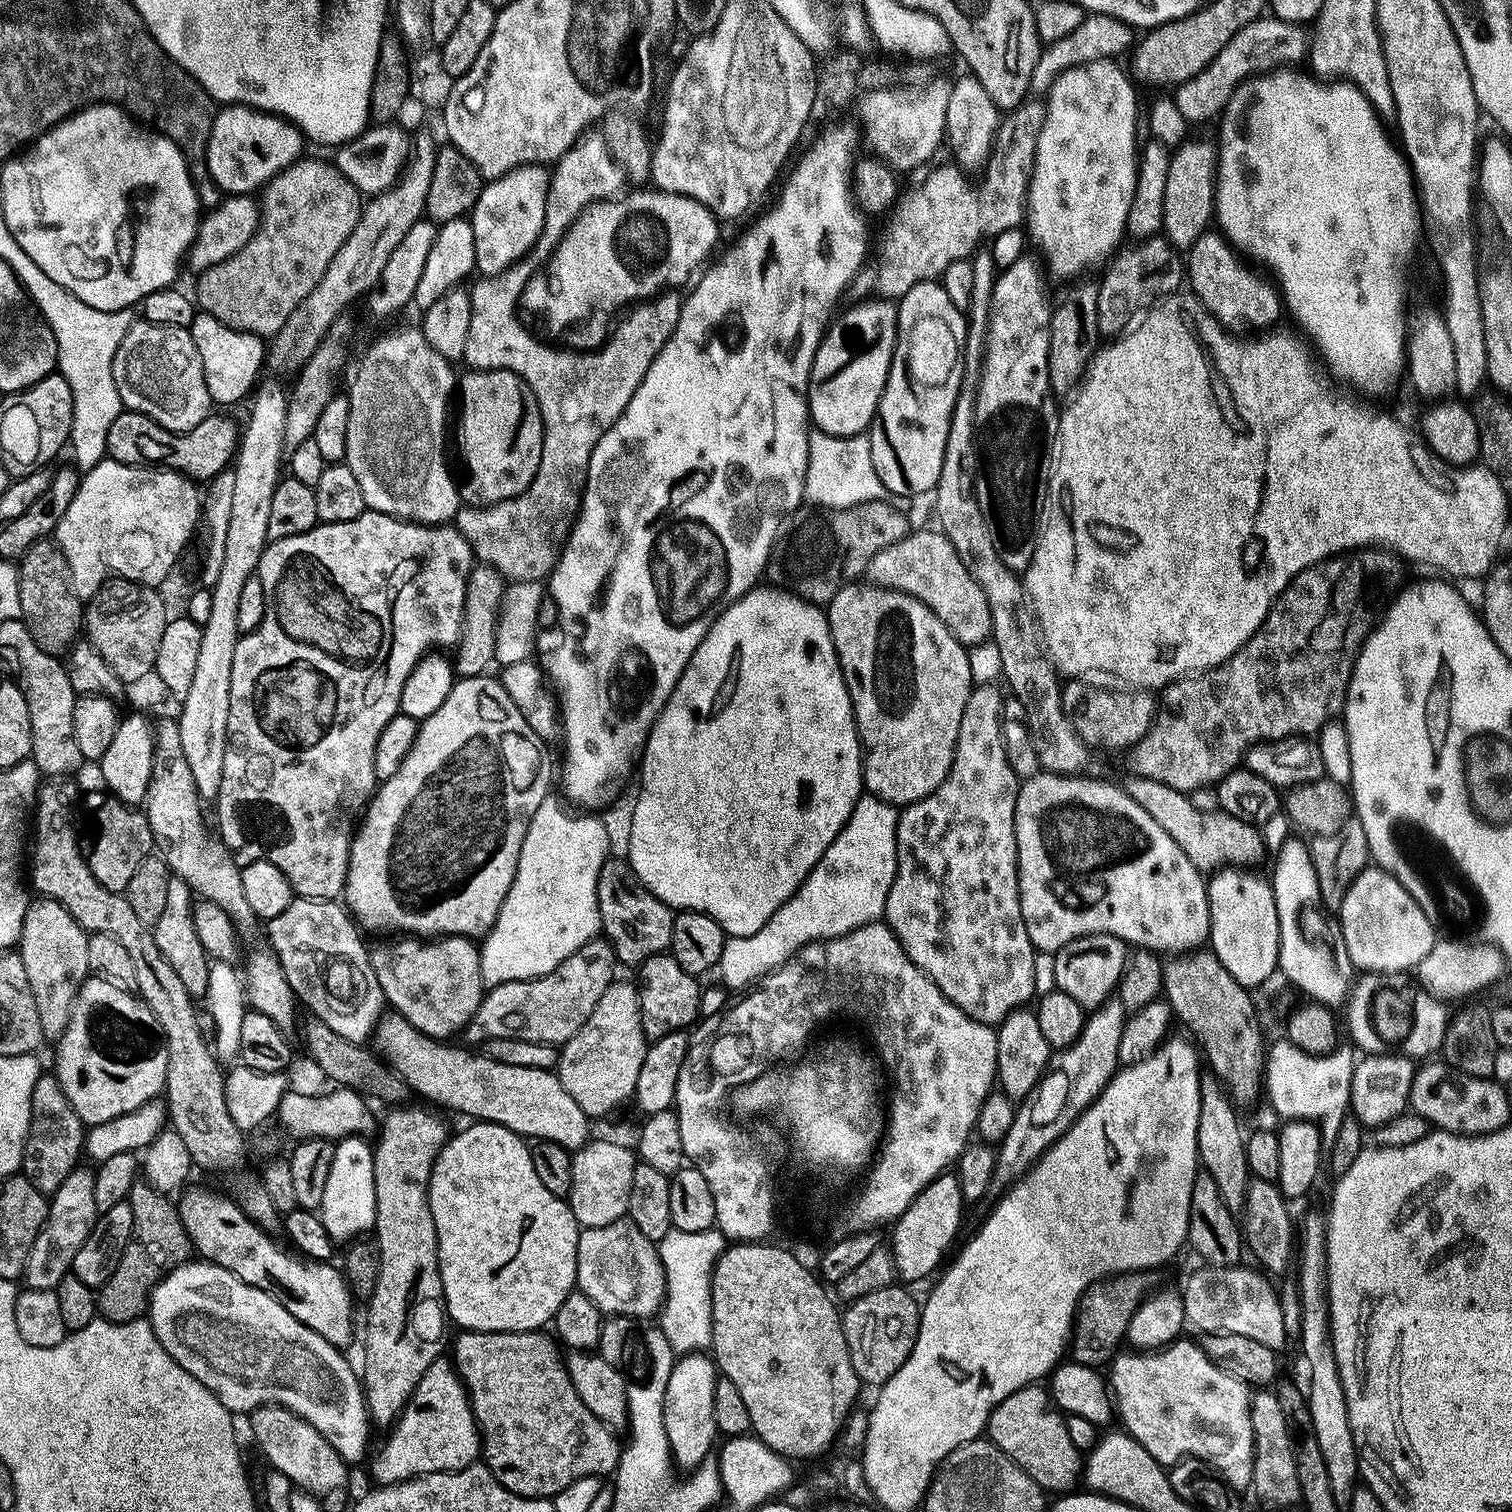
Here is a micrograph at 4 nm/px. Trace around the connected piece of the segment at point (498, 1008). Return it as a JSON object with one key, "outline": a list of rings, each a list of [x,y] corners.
{"outline":[[[607,939],[591,940],[578,954],[566,958],[558,970],[537,980],[510,982],[485,995],[478,1014],[466,1029],[467,1043],[487,1045],[489,1040],[521,1040],[563,1046],[571,1042],[598,1009],[602,996],[617,979],[616,951]]]}

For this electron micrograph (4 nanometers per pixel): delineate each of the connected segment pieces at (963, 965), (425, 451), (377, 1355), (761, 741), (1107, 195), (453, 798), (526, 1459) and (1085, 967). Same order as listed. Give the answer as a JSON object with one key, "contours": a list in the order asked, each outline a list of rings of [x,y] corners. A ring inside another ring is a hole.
{"contours":[[[[982,684],[973,687],[970,694],[970,702],[966,702],[966,714],[962,714],[962,730],[958,734],[958,746],[956,757],[952,763],[950,774],[942,786],[930,798],[926,798],[917,804],[910,804],[899,813],[898,822],[898,876],[894,886],[890,890],[890,898],[886,902],[884,916],[892,933],[900,939],[901,946],[906,954],[928,977],[931,978],[970,1018],[974,1018],[980,1024],[999,1026],[1010,1014],[1021,1011],[1034,997],[1036,992],[1036,959],[1038,953],[1030,942],[1030,934],[1026,934],[1026,922],[1022,918],[1022,902],[1020,901],[1020,865],[1018,864],[1018,842],[1016,841],[1016,795],[1020,793],[1020,784],[1014,779],[1011,764],[1007,760],[1007,750],[1004,746],[1003,726],[1001,716],[1004,712],[1006,701],[1005,694],[999,692],[996,684]]],[[[420,330],[386,337],[365,354],[364,360],[350,391],[346,462],[362,485],[369,509],[413,524],[444,526],[455,521],[462,511],[461,489],[452,481],[448,460],[444,457],[448,403],[458,388],[458,376],[452,373],[453,365],[432,349]]],[[[400,1106],[392,1112],[388,1117],[383,1118],[382,1127],[378,1132],[378,1139],[375,1141],[374,1151],[376,1161],[374,1162],[374,1186],[376,1187],[376,1226],[374,1229],[374,1243],[380,1250],[380,1274],[377,1278],[377,1288],[368,1308],[368,1329],[364,1332],[364,1372],[362,1368],[362,1383],[364,1386],[364,1399],[368,1402],[368,1411],[370,1420],[377,1429],[384,1428],[388,1430],[399,1420],[404,1407],[410,1402],[410,1398],[414,1394],[414,1390],[418,1390],[418,1382],[422,1382],[422,1378],[426,1378],[426,1370],[430,1370],[430,1366],[434,1366],[434,1362],[441,1359],[444,1348],[444,1320],[446,1324],[446,1305],[444,1302],[444,1274],[442,1271],[442,1253],[440,1250],[440,1239],[438,1238],[438,1230],[434,1222],[434,1214],[430,1210],[430,1202],[428,1201],[428,1183],[432,1180],[432,1167],[436,1164],[437,1157],[440,1156],[441,1150],[446,1147],[450,1139],[450,1131],[448,1132],[448,1124],[440,1116],[435,1116],[432,1112],[427,1112],[424,1108],[408,1108],[409,1106]]],[[[757,586],[752,591],[747,592],[737,604],[729,606],[712,623],[712,628],[706,634],[702,646],[698,646],[694,658],[686,666],[686,670],[682,674],[674,694],[668,700],[668,705],[660,711],[660,717],[656,719],[656,724],[653,726],[650,735],[648,735],[648,745],[644,747],[642,753],[642,767],[638,772],[638,780],[640,776],[640,797],[637,798],[636,809],[632,812],[632,837],[628,840],[628,853],[626,853],[626,859],[638,874],[638,878],[663,904],[667,904],[669,908],[679,910],[680,912],[701,912],[706,914],[710,918],[717,920],[722,926],[724,933],[729,937],[737,936],[738,938],[750,938],[754,934],[758,934],[758,930],[762,930],[762,926],[766,926],[766,922],[770,922],[770,918],[774,918],[774,914],[778,914],[778,910],[782,910],[782,906],[786,906],[786,902],[790,902],[794,898],[794,894],[798,894],[798,890],[810,878],[810,874],[816,869],[818,862],[822,862],[826,850],[830,850],[830,846],[834,846],[838,834],[842,834],[842,830],[850,822],[850,818],[856,809],[856,804],[860,801],[861,795],[865,791],[864,762],[862,759],[860,733],[856,731],[856,715],[852,713],[852,699],[844,681],[844,671],[836,653],[834,638],[830,634],[828,613],[823,607],[811,604],[809,600],[804,600],[801,596],[793,596],[787,590],[781,590],[776,586],[773,586],[773,588],[764,587]]],[[[1110,60],[1079,64],[1063,72],[1046,94],[1048,113],[1038,138],[1036,165],[1028,191],[1026,232],[1031,243],[1040,247],[1039,255],[1046,261],[1047,271],[1067,282],[1079,281],[1087,277],[1084,276],[1087,272],[1100,267],[1103,269],[1111,261],[1125,243],[1130,206],[1134,206],[1138,171],[1137,85],[1130,79],[1129,73],[1124,73],[1118,65]]],[[[488,674],[470,676],[461,679],[456,683],[454,690],[450,694],[450,698],[446,698],[442,710],[438,710],[438,714],[434,714],[429,720],[425,720],[419,725],[417,740],[414,742],[413,748],[405,758],[404,764],[392,778],[379,785],[376,795],[372,797],[372,802],[368,805],[362,817],[362,823],[359,825],[358,831],[352,842],[352,853],[350,854],[350,862],[348,863],[348,881],[344,887],[342,900],[352,919],[356,921],[357,925],[359,925],[365,933],[396,932],[392,934],[407,934],[412,938],[443,938],[445,936],[467,936],[469,938],[477,938],[476,936],[480,936],[479,938],[484,938],[487,937],[488,933],[491,932],[492,927],[498,922],[498,914],[502,910],[502,906],[506,902],[506,898],[514,886],[514,878],[518,874],[518,862],[522,858],[522,846],[526,842],[528,828],[532,824],[534,814],[538,814],[542,802],[546,802],[550,799],[551,792],[548,791],[552,788],[552,772],[548,769],[547,758],[544,757],[544,748],[546,748],[545,741],[540,740],[538,734],[534,734],[534,730],[530,730],[530,722],[526,722],[526,718],[522,718],[522,710],[518,710],[514,698],[510,698],[510,694],[504,689],[503,683],[501,683],[499,679],[491,680],[490,677],[491,675]]],[[[461,1331],[459,1335],[454,1367],[468,1389],[472,1413],[480,1426],[483,1459],[502,1487],[528,1500],[552,1500],[576,1482],[591,1476],[608,1478],[615,1473],[620,1467],[621,1445],[616,1445],[613,1429],[594,1418],[586,1410],[586,1402],[578,1398],[578,1390],[570,1382],[568,1365],[562,1356],[560,1360],[561,1349],[551,1335],[543,1331]]],[[[1083,936],[1067,944],[1061,952],[1055,953],[1056,965],[1052,968],[1055,987],[1070,994],[1070,998],[1074,998],[1074,1002],[1078,1002],[1085,1013],[1091,1014],[1117,995],[1128,968],[1129,955],[1129,945],[1117,936]]]]}

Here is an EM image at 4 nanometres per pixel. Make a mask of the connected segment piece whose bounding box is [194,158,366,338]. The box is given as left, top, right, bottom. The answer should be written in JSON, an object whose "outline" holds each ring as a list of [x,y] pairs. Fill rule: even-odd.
{"outline":[[[301,158],[297,164],[274,177],[263,189],[262,219],[253,240],[236,256],[199,277],[200,289],[194,292],[199,307],[234,330],[249,332],[261,338],[275,338],[282,326],[286,326],[290,314],[294,314],[294,310],[298,310],[298,306],[302,306],[302,302],[314,294],[318,282],[326,278],[330,262],[338,258],[338,250],[346,246],[350,234],[354,234],[362,218],[366,204],[354,182],[350,182],[344,172],[339,172],[335,163],[308,159]]]}

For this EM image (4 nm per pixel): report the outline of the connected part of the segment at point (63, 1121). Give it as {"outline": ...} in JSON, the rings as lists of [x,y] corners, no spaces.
{"outline":[[[42,1074],[38,1078],[38,1086],[34,1086],[32,1099],[32,1117],[30,1130],[24,1147],[23,1175],[43,1196],[52,1198],[56,1192],[62,1190],[66,1180],[76,1169],[86,1152],[86,1126],[82,1118],[70,1106],[70,1098],[66,1098],[66,1090],[58,1082],[54,1074]]]}

